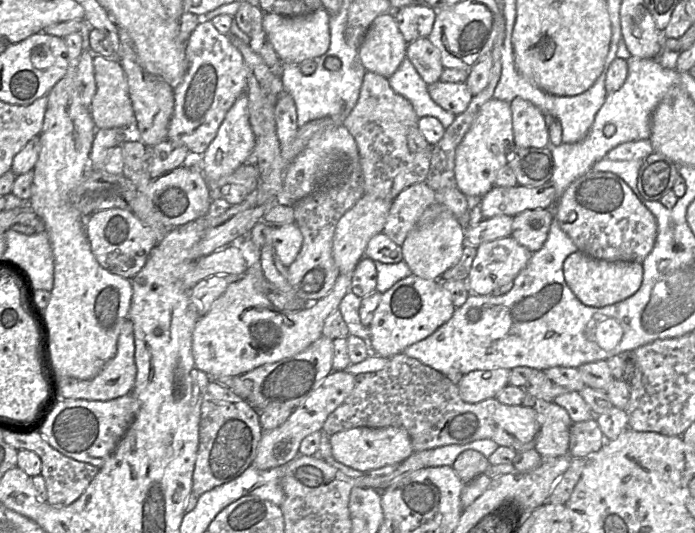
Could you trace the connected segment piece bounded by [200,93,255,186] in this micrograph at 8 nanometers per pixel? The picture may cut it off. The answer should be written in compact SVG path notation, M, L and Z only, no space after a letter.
M239 96L225 115L215 138L203 154L200 171L209 186L220 178L232 174L241 165L252 160L255 147L255 136L249 121L248 96Z

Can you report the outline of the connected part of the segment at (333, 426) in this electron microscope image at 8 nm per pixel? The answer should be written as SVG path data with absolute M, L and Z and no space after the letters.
M404 353L391 357L381 370L359 374L355 378L353 391L327 417L322 427L321 431L329 437L338 432L357 427L401 427L408 432L414 452L451 444L468 444L482 439L493 440L499 446L510 447L516 452L535 448L540 425L538 413L534 407L505 405L496 398L489 398L475 404L466 403L460 398L458 386L451 382L448 377Z

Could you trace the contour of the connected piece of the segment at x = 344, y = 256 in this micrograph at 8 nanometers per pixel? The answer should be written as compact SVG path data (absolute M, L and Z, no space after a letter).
M364 194L357 203L348 210L336 226L332 255L340 274L353 272L358 262L365 256L368 242L375 235L382 233L392 202Z

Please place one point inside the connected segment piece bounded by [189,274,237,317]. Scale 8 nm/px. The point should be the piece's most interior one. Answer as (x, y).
(202, 295)

